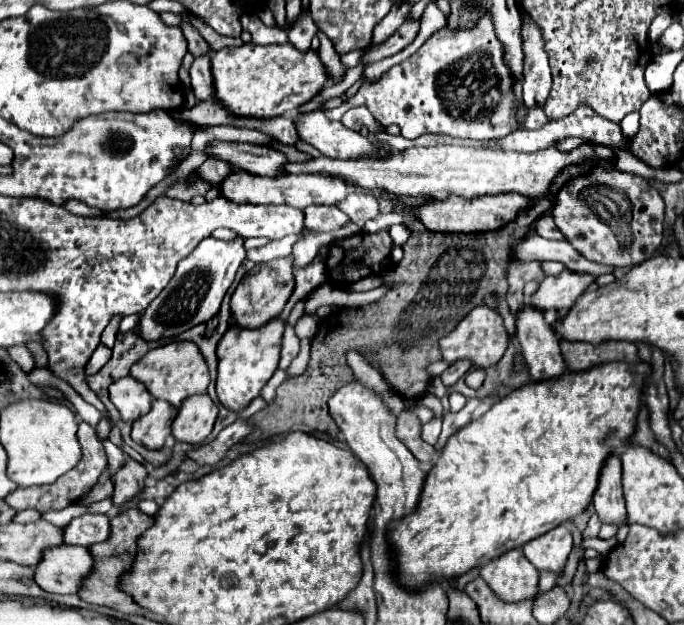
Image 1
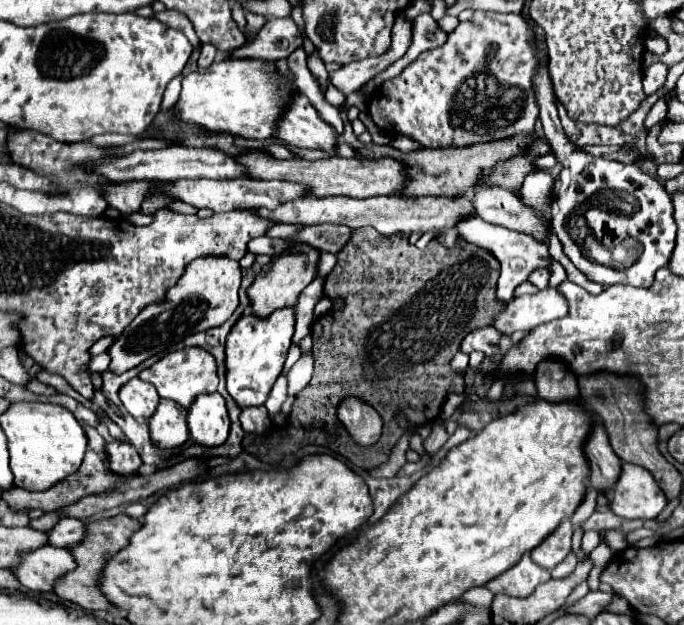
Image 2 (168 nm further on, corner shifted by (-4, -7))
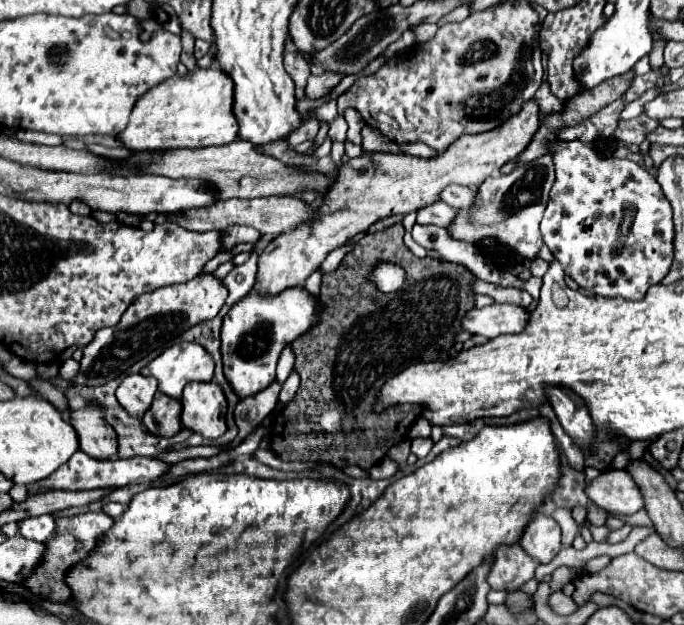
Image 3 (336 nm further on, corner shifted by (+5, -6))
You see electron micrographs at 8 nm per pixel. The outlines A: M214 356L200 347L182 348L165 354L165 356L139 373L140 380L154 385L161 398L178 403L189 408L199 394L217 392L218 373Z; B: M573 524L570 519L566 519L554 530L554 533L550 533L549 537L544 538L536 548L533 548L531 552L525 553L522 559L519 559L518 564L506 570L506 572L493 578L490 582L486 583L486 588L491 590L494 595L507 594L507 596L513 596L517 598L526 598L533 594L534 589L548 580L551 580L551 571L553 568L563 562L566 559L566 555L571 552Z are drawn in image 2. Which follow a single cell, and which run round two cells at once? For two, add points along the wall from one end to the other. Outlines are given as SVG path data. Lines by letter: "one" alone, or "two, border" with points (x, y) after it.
A: one
B: two, border (529, 552), (529, 556), (534, 562), (550, 571)

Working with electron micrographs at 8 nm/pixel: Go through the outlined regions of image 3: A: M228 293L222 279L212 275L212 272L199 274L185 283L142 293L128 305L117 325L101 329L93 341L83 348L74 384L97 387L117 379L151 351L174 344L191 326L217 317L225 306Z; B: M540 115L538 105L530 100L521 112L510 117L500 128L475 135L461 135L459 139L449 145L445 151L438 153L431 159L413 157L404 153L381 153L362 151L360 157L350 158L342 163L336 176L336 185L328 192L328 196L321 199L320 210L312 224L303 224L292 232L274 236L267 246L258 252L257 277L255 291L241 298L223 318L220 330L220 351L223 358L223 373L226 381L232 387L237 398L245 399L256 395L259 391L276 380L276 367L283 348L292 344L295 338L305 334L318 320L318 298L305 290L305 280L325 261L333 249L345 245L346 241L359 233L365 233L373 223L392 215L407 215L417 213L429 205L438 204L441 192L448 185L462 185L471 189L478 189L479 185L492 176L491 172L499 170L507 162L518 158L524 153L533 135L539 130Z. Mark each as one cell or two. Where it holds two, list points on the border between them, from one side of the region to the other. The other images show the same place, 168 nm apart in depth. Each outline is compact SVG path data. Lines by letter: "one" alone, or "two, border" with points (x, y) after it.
A: one
B: two, border (303, 287), (293, 286), (272, 295), (262, 295), (255, 292)

